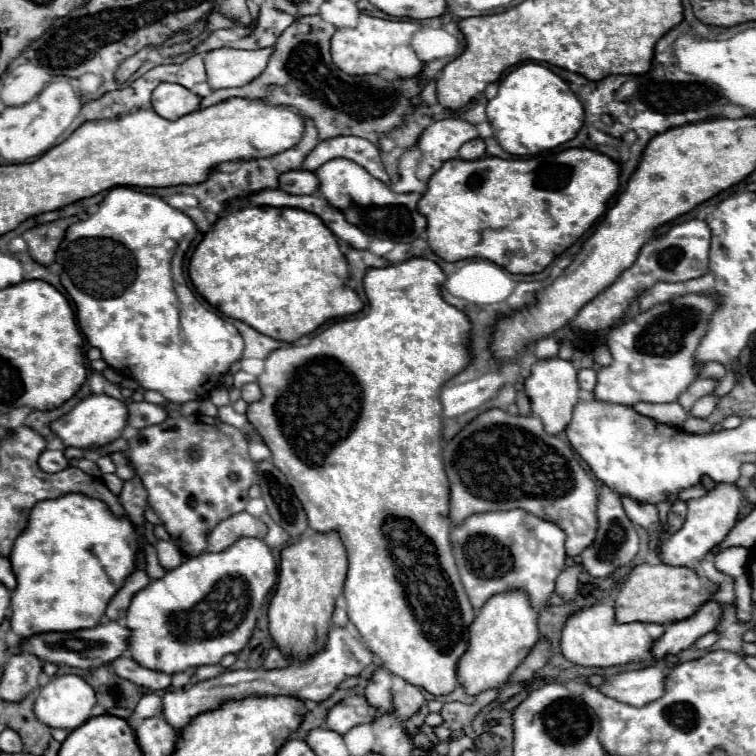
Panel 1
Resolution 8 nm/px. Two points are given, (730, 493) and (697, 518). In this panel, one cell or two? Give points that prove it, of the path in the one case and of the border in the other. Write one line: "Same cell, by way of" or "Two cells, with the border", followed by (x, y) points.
Same cell, by way of (699, 521)

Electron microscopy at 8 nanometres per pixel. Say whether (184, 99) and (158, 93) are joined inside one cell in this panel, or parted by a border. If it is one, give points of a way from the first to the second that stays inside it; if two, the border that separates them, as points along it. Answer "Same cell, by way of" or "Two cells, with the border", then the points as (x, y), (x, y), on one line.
Same cell, by way of (174, 89)

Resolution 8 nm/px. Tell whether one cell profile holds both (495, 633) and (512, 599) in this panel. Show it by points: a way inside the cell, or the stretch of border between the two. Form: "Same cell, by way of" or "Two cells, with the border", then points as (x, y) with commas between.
Same cell, by way of (502, 616)

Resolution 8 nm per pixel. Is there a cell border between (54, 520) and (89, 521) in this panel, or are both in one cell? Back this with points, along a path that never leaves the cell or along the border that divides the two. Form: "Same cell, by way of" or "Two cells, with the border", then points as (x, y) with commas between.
Same cell, by way of (71, 523)

